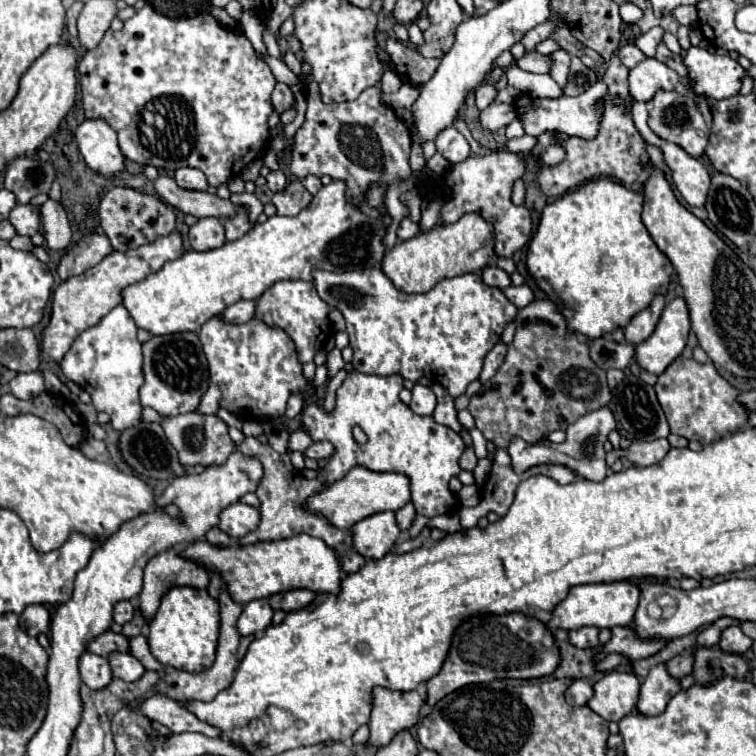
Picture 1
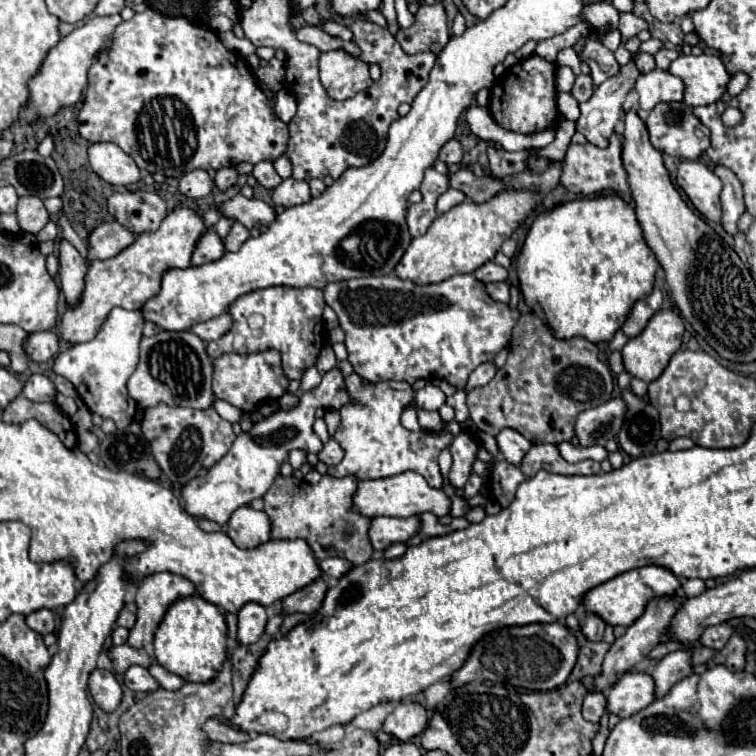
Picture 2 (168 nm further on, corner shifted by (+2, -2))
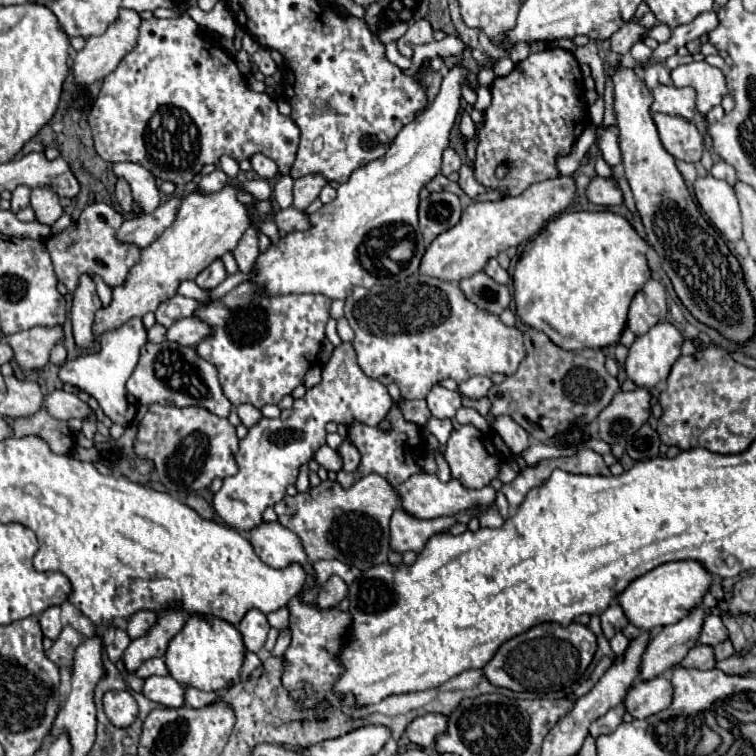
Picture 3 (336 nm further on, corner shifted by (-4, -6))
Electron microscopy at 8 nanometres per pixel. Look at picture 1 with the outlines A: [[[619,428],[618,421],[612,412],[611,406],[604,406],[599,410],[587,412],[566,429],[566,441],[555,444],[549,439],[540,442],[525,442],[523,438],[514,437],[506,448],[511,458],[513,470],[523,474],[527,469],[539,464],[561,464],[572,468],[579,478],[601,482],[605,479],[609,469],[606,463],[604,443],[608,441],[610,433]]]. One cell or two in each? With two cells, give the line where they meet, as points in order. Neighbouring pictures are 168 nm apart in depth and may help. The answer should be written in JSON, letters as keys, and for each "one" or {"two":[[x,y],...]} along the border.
{"A":"one"}

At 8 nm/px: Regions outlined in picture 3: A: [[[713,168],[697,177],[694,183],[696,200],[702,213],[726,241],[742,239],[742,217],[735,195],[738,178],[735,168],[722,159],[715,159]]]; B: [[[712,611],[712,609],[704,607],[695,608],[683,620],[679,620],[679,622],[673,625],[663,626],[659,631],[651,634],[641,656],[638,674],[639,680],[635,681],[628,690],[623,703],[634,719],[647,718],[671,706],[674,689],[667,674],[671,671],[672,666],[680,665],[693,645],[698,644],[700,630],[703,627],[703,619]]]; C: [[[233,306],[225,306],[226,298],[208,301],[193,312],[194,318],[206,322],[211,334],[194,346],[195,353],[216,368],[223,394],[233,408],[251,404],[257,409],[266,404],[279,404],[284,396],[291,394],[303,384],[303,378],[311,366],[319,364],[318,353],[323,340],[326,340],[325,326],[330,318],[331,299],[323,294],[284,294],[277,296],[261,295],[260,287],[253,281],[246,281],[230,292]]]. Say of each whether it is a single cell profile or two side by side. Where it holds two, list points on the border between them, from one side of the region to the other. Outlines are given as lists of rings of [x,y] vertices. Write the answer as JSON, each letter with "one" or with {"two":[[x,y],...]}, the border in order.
{"A":{"two":[[708,172],[721,179],[734,186]]},"B":{"two":[[666,675],[661,674],[650,679],[639,680]]},"C":"one"}

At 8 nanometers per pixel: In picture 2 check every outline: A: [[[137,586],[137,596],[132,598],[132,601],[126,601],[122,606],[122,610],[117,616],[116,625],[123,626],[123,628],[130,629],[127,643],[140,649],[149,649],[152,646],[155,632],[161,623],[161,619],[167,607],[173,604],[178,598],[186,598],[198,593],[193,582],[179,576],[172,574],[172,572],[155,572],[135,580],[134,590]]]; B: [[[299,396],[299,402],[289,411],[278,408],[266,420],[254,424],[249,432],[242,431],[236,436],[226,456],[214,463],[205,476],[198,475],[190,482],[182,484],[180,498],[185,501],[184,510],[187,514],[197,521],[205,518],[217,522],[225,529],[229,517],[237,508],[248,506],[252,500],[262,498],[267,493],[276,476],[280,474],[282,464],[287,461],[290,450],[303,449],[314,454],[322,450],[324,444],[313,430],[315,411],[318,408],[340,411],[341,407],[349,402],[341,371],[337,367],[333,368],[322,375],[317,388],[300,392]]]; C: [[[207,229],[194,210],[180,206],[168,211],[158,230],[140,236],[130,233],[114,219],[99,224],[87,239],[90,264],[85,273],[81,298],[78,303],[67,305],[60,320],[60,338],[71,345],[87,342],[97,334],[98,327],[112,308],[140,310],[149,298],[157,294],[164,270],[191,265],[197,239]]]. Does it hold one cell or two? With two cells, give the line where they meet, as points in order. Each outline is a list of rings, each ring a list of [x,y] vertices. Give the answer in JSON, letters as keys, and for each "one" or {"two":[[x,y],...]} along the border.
{"A":{"two":[[132,600],[136,611],[135,621],[130,629]]},"B":"one","C":{"two":[[136,236],[131,243],[115,255],[90,262]]}}

